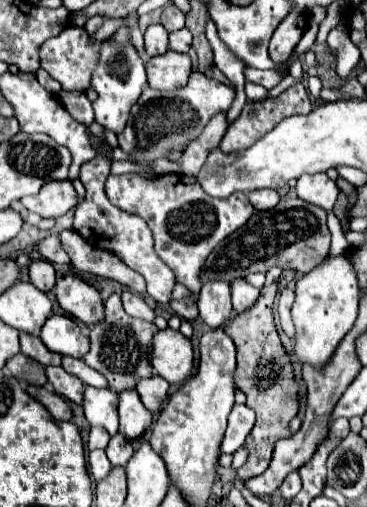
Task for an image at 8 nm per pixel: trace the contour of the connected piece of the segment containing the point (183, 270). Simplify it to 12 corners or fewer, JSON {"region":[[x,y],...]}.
{"region":[[110,175],[106,195],[142,217],[176,281],[200,291],[208,253],[254,213],[188,175]]}

